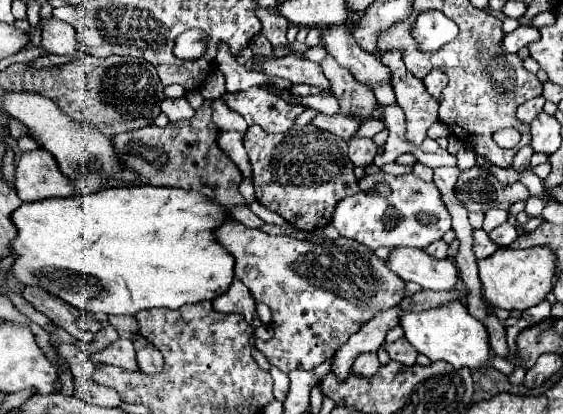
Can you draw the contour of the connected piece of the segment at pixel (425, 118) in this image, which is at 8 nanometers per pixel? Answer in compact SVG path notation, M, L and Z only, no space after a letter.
M401 51L383 53L383 63L389 65L389 71L393 75L393 89L397 95L397 103L401 105L407 117L405 139L413 145L421 145L427 129L437 121L439 103L431 95L427 95L423 81L413 77L405 69L401 61Z

